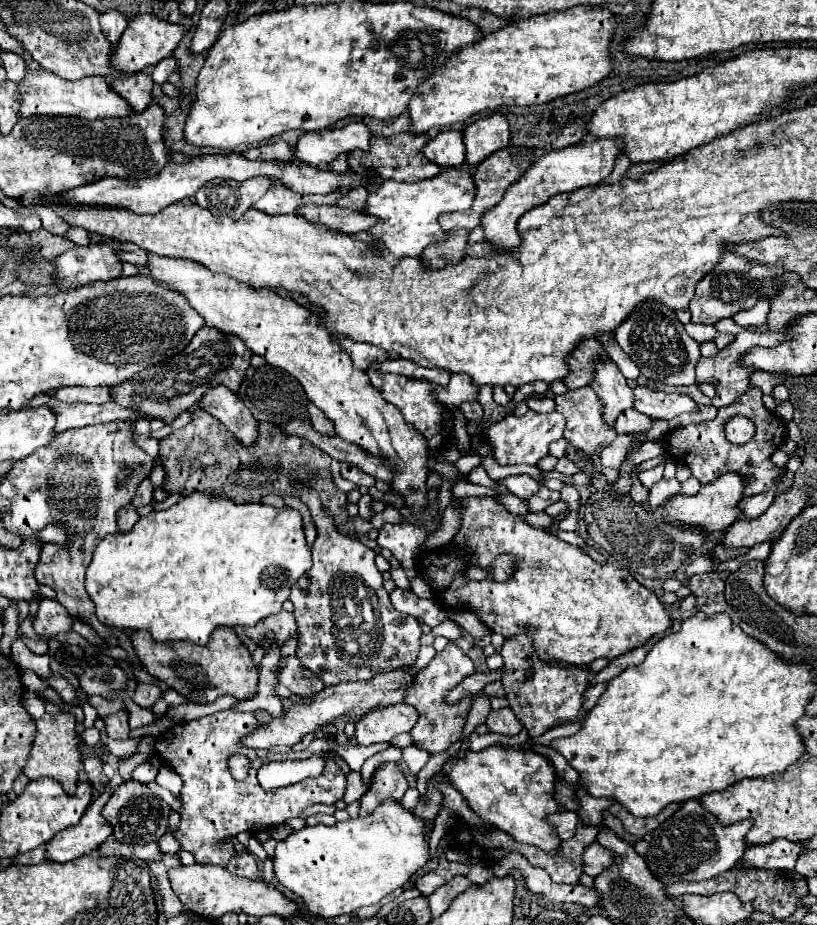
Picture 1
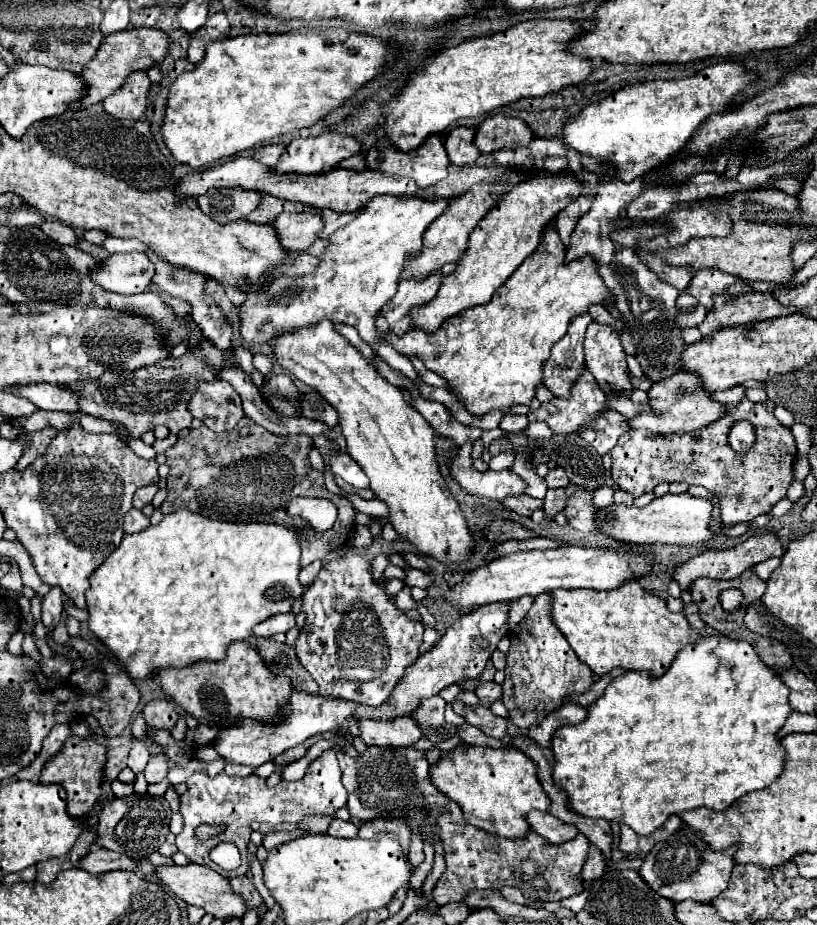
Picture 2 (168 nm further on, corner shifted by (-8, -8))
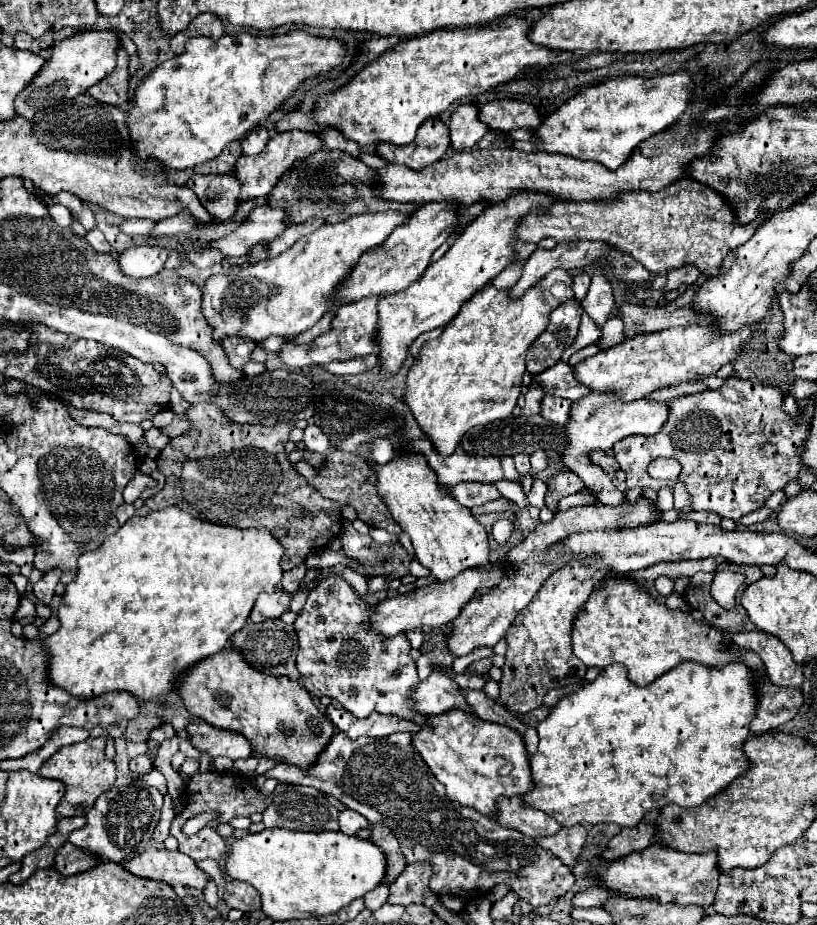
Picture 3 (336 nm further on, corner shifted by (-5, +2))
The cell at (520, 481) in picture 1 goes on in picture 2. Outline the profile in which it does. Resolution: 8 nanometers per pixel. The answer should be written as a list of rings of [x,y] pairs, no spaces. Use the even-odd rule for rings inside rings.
[[[466,442],[458,450],[458,456],[452,460],[452,478],[462,486],[462,490],[466,490],[468,494],[474,494],[474,496],[484,496],[488,500],[496,500],[496,502],[500,502],[508,496],[526,494],[524,480],[520,480],[520,476],[516,476],[510,470],[478,472],[472,466],[470,448],[472,448],[472,444]]]

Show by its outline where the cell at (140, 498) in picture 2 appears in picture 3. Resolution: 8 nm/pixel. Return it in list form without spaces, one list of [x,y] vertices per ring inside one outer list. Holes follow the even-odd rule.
[[[137,472],[137,474],[129,480],[129,484],[125,486],[125,502],[133,504],[145,488],[153,488],[155,484],[157,484],[157,482],[155,482],[151,476]]]

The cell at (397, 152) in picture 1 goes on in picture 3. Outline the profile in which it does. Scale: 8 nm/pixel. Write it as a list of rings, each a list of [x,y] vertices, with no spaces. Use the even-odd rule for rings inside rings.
[[[431,118],[419,127],[411,144],[393,146],[381,142],[377,144],[377,154],[393,164],[403,164],[411,170],[423,170],[425,166],[441,160],[449,144],[449,128],[445,126],[445,122]]]

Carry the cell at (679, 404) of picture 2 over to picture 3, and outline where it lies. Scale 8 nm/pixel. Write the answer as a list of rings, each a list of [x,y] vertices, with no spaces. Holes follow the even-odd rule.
[[[587,394],[585,398],[579,398],[571,404],[571,416],[565,424],[567,434],[567,446],[565,452],[561,452],[561,464],[575,472],[585,486],[591,486],[597,490],[597,498],[605,504],[623,504],[627,500],[623,498],[623,488],[615,488],[610,477],[604,473],[601,467],[593,465],[589,460],[589,452],[593,450],[609,450],[617,440],[623,440],[631,434],[657,434],[667,420],[667,402],[651,402],[651,400],[633,400],[633,402],[619,402],[615,396],[609,394]]]

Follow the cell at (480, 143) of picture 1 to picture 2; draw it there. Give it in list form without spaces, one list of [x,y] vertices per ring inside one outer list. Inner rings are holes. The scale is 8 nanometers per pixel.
[[[494,114],[476,128],[474,144],[484,156],[488,156],[502,148],[528,146],[534,138],[536,138],[534,132],[520,118],[508,118],[502,114]]]

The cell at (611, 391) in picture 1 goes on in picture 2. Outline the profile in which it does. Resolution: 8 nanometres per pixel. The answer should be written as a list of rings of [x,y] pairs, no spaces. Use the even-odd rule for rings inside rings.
[[[592,322],[584,340],[586,370],[596,378],[604,394],[632,392],[630,374],[626,368],[626,352],[620,344],[620,336],[602,324]]]

